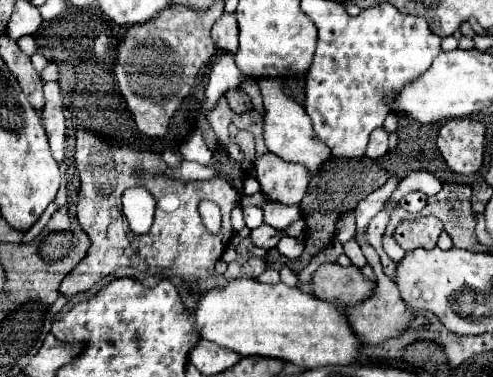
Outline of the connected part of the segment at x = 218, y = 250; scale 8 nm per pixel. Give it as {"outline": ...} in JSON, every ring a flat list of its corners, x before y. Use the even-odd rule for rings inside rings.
{"outline":[[85,129,77,133,75,161,81,177,77,221,81,229,89,235,91,247,87,251,87,257,63,279,59,287,59,293,67,301,71,301,71,297,77,293,89,291,105,275,115,273,117,267,137,267,141,271,149,269,153,275,165,275,165,279,169,279,177,289,179,285,187,283,199,285,203,291,217,287,219,277,213,277,213,269,233,237,229,215,239,203,235,189,225,179,213,177,211,181,191,181,191,183,167,179,165,175,159,175,159,171,167,167,159,155,135,149,111,149,107,141,99,139,97,135],[135,185,147,185,147,189,157,201,163,195,177,195,179,207,173,213,157,209,151,233,129,237,129,225,125,225,125,215,121,209,121,195,125,189],[201,199,215,201,221,207,223,227,217,235,207,233,207,229,201,223,197,211]]}

